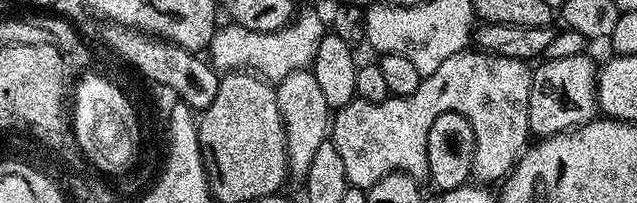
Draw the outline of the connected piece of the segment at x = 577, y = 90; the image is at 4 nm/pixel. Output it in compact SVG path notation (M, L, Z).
M588 53L579 56L562 56L559 60L545 58L541 67L533 70L531 80L531 100L529 101L529 133L538 139L549 138L552 134L565 134L568 130L576 130L598 117L597 76L598 63L589 59Z

